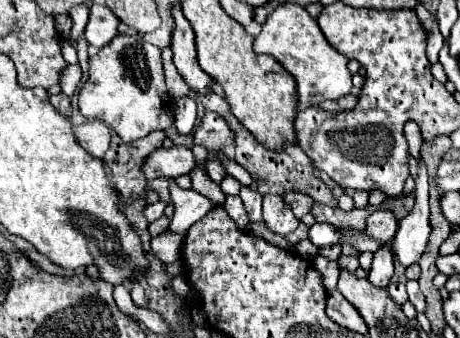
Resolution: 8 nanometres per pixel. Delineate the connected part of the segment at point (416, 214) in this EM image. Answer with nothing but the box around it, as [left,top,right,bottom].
[392,158,430,266]

